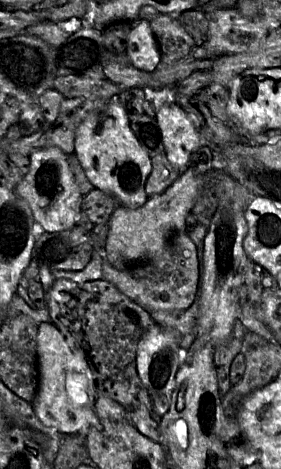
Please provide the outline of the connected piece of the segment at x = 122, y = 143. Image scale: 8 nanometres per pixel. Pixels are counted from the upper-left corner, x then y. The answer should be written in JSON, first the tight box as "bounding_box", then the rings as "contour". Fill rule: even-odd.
{"bounding_box":[73,98,152,209],"contour":[[[119,98],[110,101],[98,114],[90,114],[79,125],[73,154],[93,187],[114,196],[120,206],[135,209],[149,198],[145,183],[152,169],[151,157],[135,137]]]}

